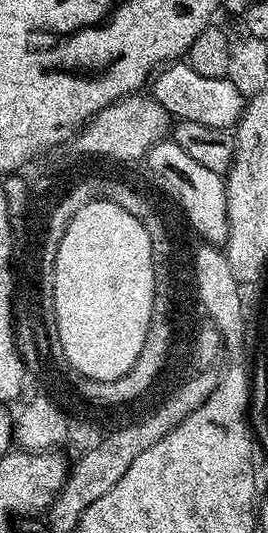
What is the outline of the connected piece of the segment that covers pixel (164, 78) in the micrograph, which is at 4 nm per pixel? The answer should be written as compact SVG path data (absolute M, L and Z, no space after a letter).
M184 60L165 65L151 79L151 86L151 98L162 104L162 108L166 108L166 112L173 119L202 124L215 130L231 131L240 121L240 114L246 105L245 96L235 87L232 79L198 76L198 72L194 72L194 68L190 68Z

